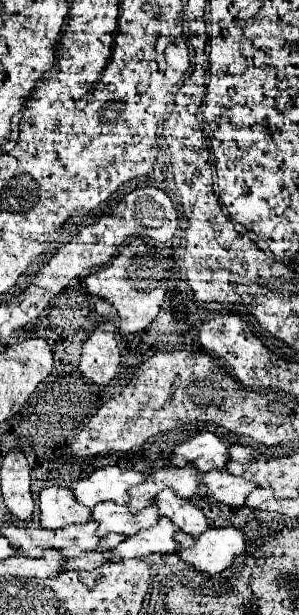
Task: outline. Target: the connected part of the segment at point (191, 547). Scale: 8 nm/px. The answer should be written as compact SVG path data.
M209 528L199 536L175 532L179 558L197 572L219 574L233 564L233 558L245 552L245 536L237 528Z

